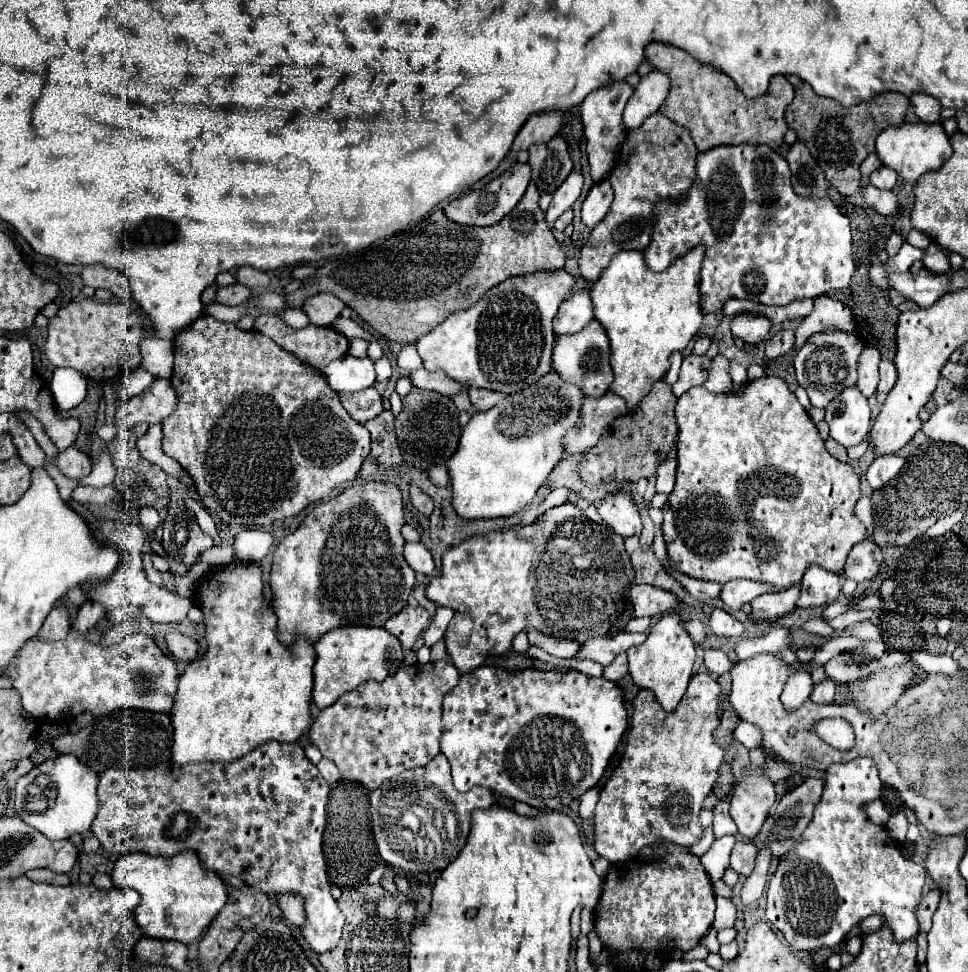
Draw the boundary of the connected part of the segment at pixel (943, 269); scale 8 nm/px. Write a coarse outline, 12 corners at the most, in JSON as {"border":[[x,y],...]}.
{"border":[[936,246],[926,248],[924,266],[932,274],[950,274],[948,256]]}

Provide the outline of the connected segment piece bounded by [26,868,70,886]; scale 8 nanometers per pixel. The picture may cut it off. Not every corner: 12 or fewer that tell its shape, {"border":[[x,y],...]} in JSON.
{"border":[[36,868],[26,874],[34,882],[70,884],[66,874],[54,874],[46,868]]}

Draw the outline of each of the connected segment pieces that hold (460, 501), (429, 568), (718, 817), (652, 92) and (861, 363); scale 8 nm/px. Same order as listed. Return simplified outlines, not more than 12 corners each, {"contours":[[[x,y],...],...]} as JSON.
{"contours":[[[552,370],[478,412],[446,462],[454,512],[512,516],[576,426]],[[406,542],[404,558],[414,572],[434,574],[432,554],[422,542]],[[728,800],[714,806],[714,834],[736,834]],[[660,70],[642,76],[624,108],[634,130],[660,110],[670,78]],[[864,348],[858,358],[858,390],[870,398],[878,386],[880,352]]]}

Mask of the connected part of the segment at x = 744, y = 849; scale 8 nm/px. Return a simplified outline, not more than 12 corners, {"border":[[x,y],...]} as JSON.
{"border":[[736,842],[730,868],[742,876],[754,870],[756,848]]}

